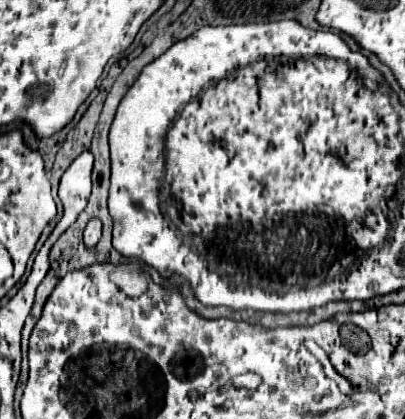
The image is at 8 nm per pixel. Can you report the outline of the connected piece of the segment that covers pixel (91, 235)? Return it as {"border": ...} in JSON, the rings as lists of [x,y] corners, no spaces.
{"border":[[[90,219],[86,229],[84,229],[84,243],[86,247],[94,247],[102,235],[102,221],[100,219]]]}

